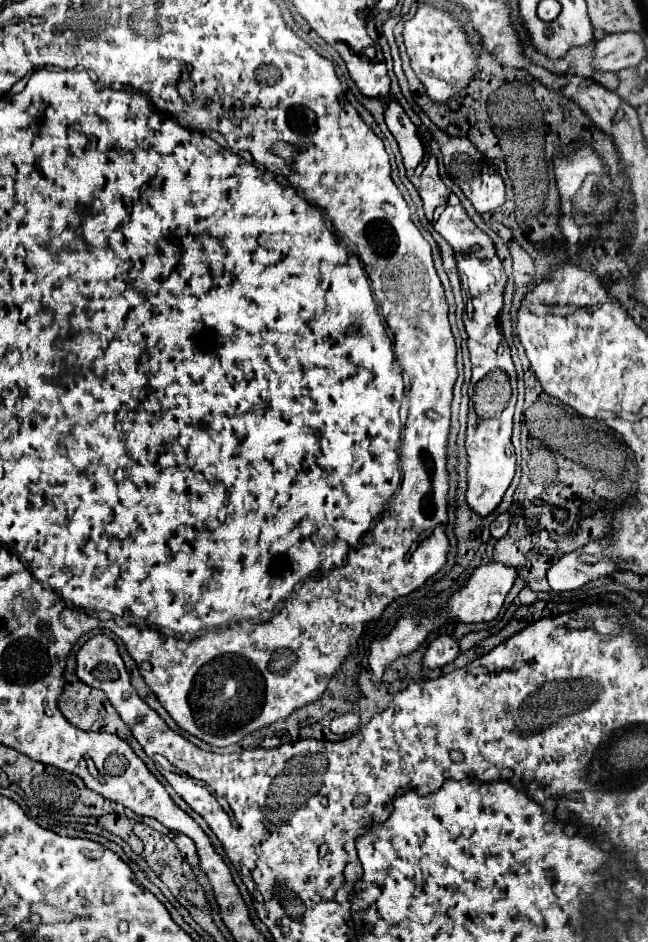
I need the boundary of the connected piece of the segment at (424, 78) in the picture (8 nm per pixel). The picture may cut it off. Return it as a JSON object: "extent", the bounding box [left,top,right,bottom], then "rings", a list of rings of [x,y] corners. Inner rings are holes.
{"extent":[402,6,475,102],"rings":[[[419,6],[417,14],[405,16],[405,28],[402,39],[410,58],[410,65],[424,85],[427,96],[435,102],[447,102],[461,88],[469,84],[475,74],[475,58],[473,48],[461,28],[461,24],[443,10],[433,6]]]}

